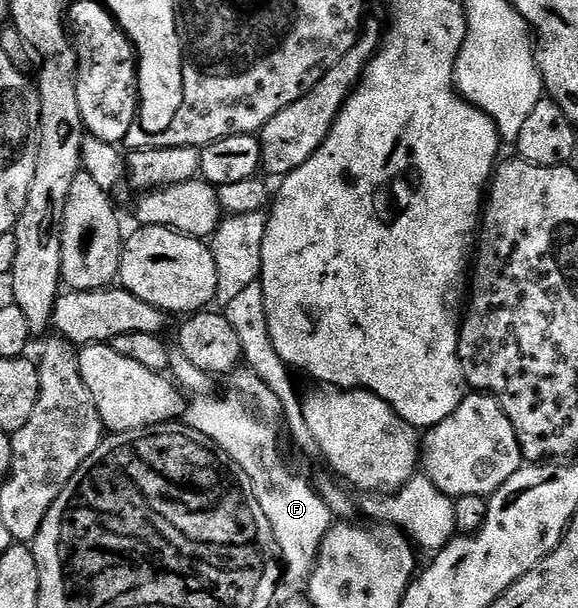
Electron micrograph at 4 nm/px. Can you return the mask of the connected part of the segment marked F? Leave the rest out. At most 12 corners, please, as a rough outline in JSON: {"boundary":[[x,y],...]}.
{"boundary":[[236,373],[195,396],[186,425],[253,484],[281,578],[302,587],[333,525],[291,467],[266,387]]}

